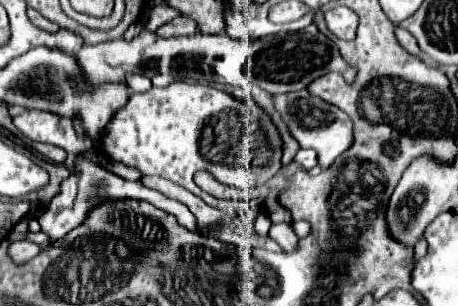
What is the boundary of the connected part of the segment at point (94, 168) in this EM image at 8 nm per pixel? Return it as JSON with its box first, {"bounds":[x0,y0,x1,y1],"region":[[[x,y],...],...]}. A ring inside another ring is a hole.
{"bounds":[38,153,196,241],"region":[[[82,153],[78,155],[74,167],[70,169],[70,177],[62,181],[58,193],[54,195],[54,199],[44,207],[44,211],[38,215],[38,223],[42,227],[44,233],[50,235],[50,241],[56,241],[60,237],[64,237],[66,233],[70,233],[72,229],[76,229],[78,225],[84,223],[84,217],[88,217],[90,209],[102,205],[104,201],[126,201],[126,199],[136,199],[136,201],[148,201],[152,205],[156,205],[158,209],[164,209],[166,213],[172,213],[176,217],[176,221],[186,227],[186,229],[192,229],[196,231],[196,219],[194,215],[188,211],[186,205],[182,205],[180,201],[176,199],[170,199],[154,189],[148,189],[146,185],[142,183],[132,183],[132,181],[126,181],[118,175],[114,175],[112,171],[104,169],[100,163],[92,161],[92,159],[86,159]]]}

